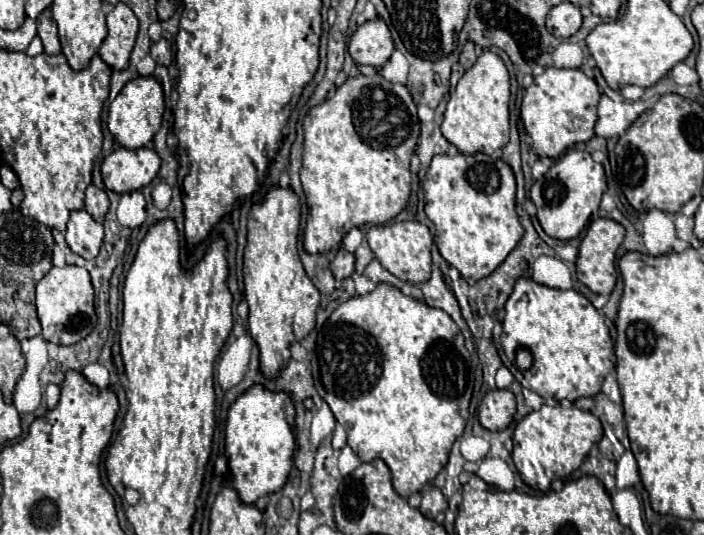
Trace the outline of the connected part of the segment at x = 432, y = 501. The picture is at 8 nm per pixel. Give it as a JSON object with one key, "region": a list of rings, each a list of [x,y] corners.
{"region":[[[434,485],[426,487],[422,491],[422,503],[420,503],[420,513],[428,519],[434,519],[440,511],[446,511],[448,509],[448,503],[446,503],[446,497],[442,495],[442,491]]]}

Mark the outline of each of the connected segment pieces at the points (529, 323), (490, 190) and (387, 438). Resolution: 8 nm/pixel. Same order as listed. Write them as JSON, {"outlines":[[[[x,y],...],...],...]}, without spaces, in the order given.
{"outlines":[[[[520,277],[504,305],[502,331],[502,347],[508,359],[514,359],[516,351],[520,349],[528,349],[532,353],[534,363],[528,369],[528,383],[530,389],[544,399],[576,401],[582,397],[592,397],[600,393],[604,377],[614,369],[612,339],[605,319],[602,319],[601,313],[594,309],[594,305],[584,295],[578,295],[574,289],[552,289],[528,277]]],[[[458,153],[454,157],[434,155],[422,187],[426,199],[426,215],[436,227],[438,251],[452,267],[460,271],[460,275],[470,285],[474,285],[482,277],[488,277],[504,261],[504,257],[508,257],[508,253],[516,247],[516,243],[524,235],[524,229],[516,215],[516,179],[510,165],[504,163],[502,159],[484,153],[474,155]]],[[[378,283],[368,295],[356,295],[328,317],[316,339],[312,357],[316,391],[330,405],[336,421],[348,431],[348,445],[362,461],[380,457],[392,471],[394,489],[402,497],[422,491],[446,465],[452,443],[464,433],[472,397],[474,371],[460,327],[442,309],[406,297],[398,287]]]]}

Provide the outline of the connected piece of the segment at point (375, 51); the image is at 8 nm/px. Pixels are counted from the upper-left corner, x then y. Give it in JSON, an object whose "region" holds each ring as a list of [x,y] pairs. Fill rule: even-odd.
{"region":[[[380,17],[358,25],[348,45],[348,51],[356,63],[372,65],[376,69],[384,65],[384,61],[388,61],[392,49],[394,41],[390,37],[388,25]]]}

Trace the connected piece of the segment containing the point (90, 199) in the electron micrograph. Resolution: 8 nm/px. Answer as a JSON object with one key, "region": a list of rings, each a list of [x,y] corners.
{"region":[[[88,185],[86,191],[84,191],[86,199],[84,199],[84,209],[98,221],[102,223],[104,221],[104,215],[108,213],[108,207],[110,207],[110,201],[108,201],[108,195],[104,189],[98,189],[94,185]]]}

